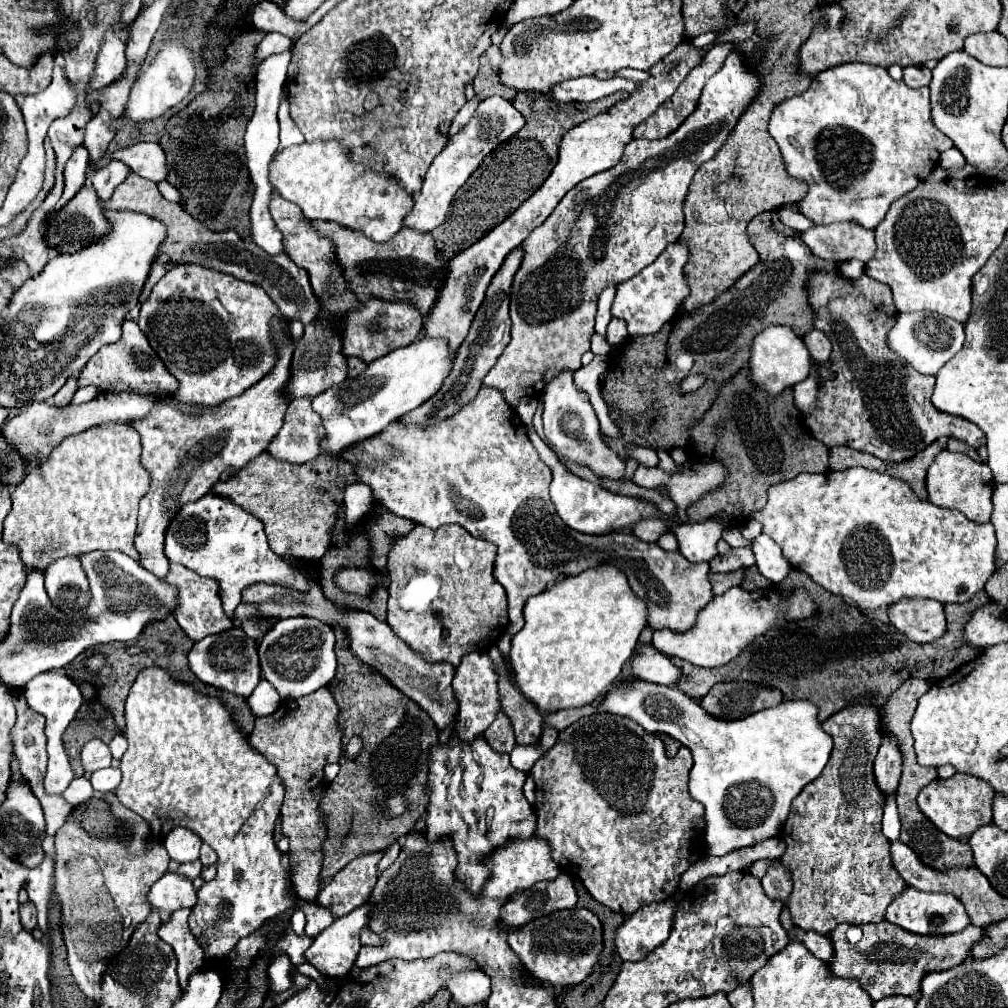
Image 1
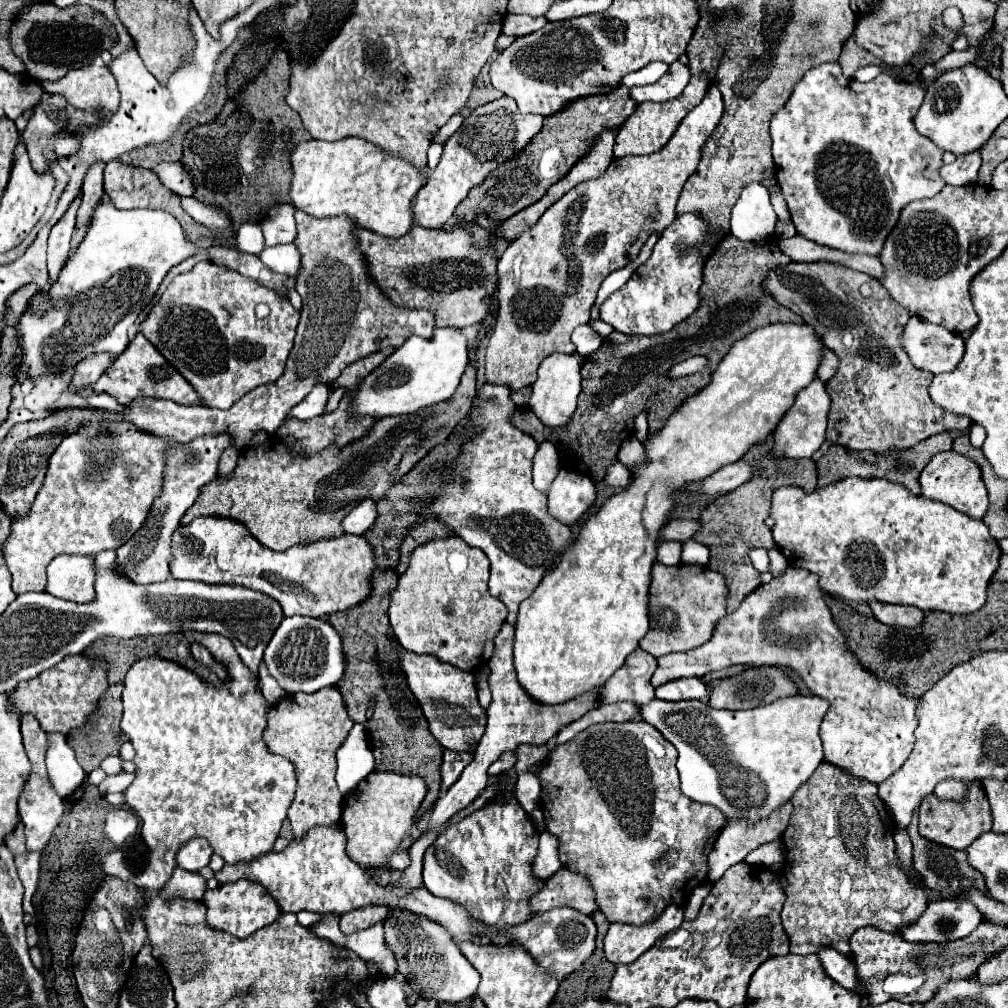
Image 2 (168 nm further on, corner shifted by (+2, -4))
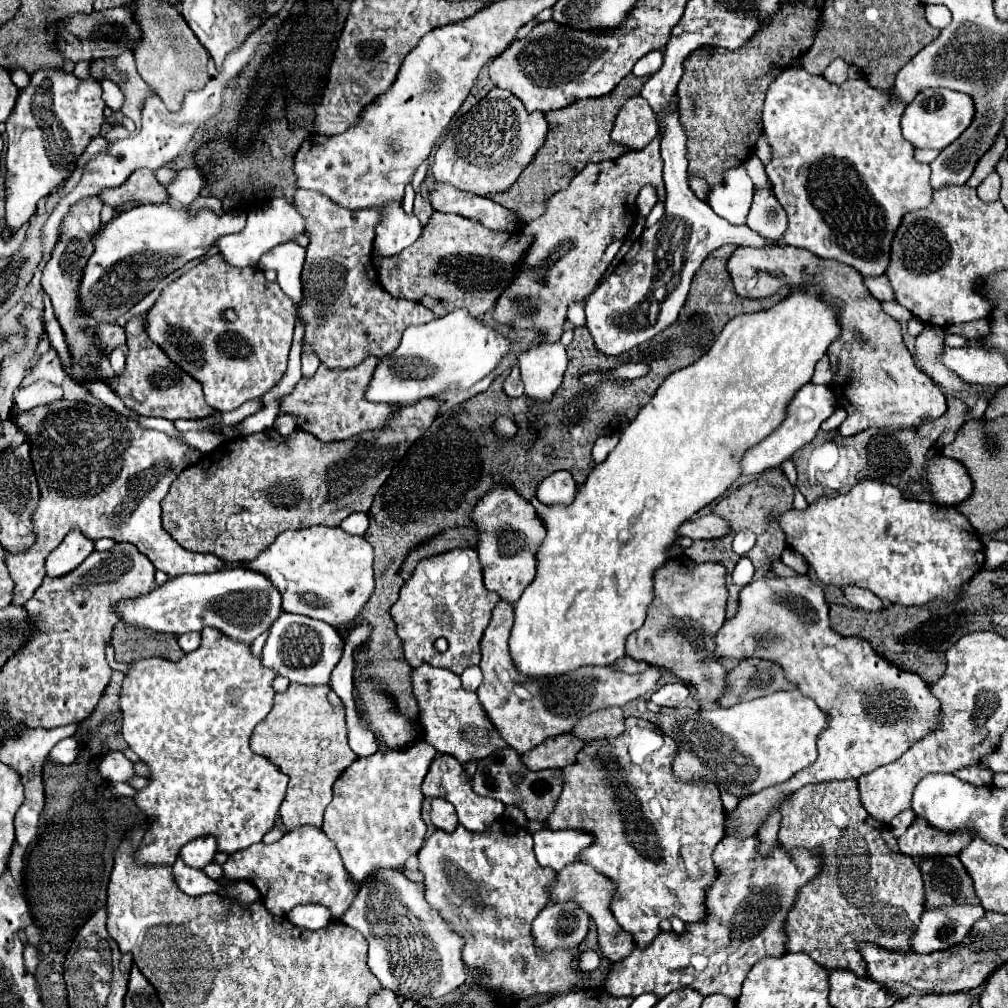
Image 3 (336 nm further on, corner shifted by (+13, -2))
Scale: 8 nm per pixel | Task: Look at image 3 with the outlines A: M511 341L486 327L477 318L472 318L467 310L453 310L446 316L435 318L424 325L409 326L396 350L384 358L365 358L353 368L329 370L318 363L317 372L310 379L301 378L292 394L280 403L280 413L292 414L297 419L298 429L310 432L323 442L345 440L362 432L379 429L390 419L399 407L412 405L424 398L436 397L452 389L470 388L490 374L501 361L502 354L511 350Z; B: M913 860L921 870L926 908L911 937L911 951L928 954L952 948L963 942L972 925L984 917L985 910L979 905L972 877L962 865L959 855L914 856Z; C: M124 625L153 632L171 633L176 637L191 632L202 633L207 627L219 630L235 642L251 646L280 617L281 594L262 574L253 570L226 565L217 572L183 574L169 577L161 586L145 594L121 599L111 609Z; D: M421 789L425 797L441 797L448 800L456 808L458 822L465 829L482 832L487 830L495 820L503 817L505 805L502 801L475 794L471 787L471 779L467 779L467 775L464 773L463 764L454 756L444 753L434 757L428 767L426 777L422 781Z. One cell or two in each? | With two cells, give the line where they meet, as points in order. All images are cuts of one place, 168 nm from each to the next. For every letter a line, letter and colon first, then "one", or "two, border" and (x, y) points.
A: two, border (377, 359), (363, 396), (368, 401), (399, 406)
B: two, border (978, 904), (955, 903), (926, 908)
C: one
D: one

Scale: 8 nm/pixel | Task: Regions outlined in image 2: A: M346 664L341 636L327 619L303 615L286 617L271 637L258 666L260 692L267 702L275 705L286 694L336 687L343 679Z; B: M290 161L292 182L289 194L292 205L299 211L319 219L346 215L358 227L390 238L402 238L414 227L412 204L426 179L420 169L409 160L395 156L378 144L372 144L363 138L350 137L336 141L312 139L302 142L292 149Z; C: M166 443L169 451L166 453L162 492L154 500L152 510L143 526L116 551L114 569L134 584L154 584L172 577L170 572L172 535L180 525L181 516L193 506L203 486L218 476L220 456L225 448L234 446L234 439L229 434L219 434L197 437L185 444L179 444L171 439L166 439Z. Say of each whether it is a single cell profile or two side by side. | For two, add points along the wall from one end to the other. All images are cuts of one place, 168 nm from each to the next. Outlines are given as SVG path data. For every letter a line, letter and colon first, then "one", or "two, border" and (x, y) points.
A: two, border (263, 660), (270, 675), (286, 693)
B: one
C: one

